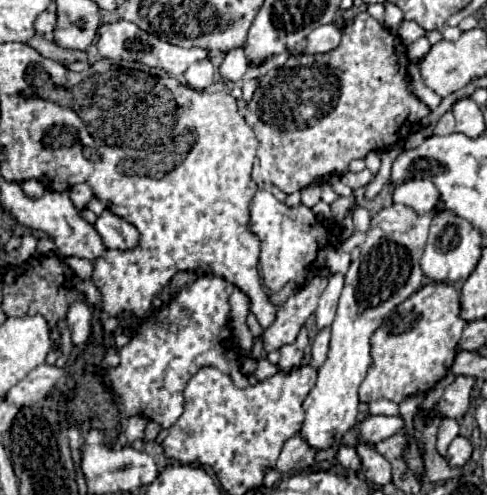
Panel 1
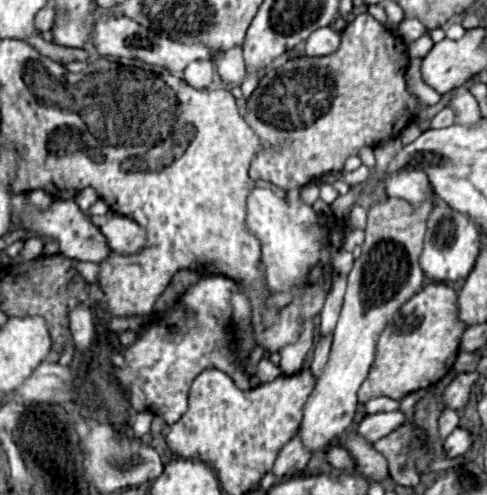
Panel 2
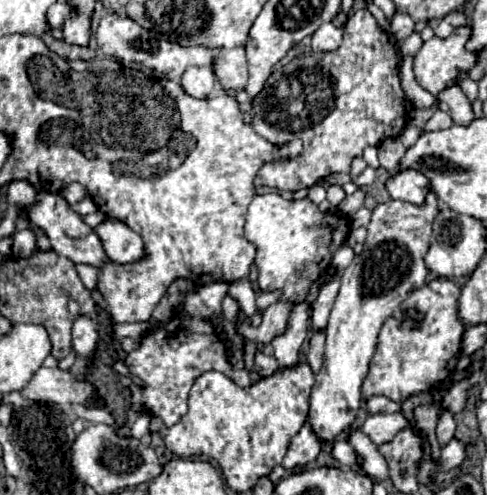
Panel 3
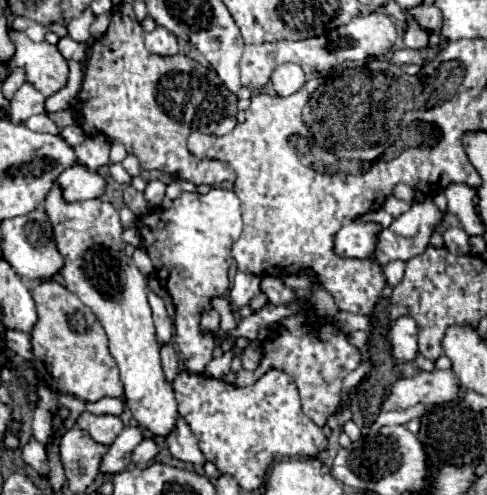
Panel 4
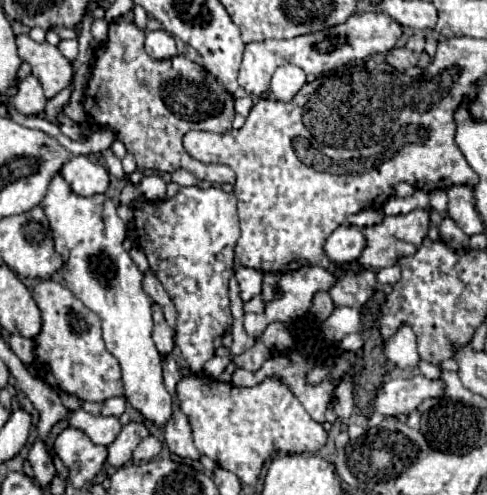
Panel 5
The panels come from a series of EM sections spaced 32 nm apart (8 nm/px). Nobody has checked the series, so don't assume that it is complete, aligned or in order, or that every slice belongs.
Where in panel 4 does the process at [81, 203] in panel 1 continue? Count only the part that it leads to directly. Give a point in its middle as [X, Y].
[404, 192]

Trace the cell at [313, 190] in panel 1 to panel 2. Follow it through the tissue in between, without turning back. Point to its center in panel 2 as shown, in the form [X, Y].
[309, 193]

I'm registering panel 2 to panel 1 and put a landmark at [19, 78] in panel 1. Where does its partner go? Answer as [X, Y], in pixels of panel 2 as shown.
[18, 78]

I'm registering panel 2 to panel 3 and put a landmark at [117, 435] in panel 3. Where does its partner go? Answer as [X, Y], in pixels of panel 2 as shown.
[120, 434]

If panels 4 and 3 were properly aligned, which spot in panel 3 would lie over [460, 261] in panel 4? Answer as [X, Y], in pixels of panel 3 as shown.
[23, 263]

